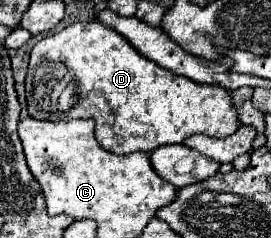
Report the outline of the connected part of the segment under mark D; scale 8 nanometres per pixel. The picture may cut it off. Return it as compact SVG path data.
M74 22L64 30L42 38L30 52L26 76L28 112L38 120L74 120L94 118L98 144L112 154L132 154L136 150L150 152L162 144L182 144L192 134L230 136L238 126L236 106L226 88L198 84L184 76L176 76L138 54L126 38L100 22Z

